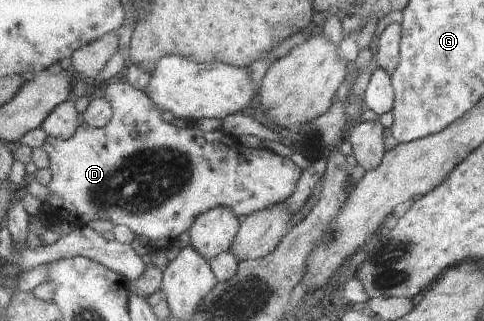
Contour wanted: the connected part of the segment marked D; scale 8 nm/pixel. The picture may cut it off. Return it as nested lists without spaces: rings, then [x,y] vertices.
[[[122,81],[111,82],[105,89],[104,97],[112,104],[114,109],[114,117],[106,127],[94,128],[86,123],[81,123],[74,137],[63,140],[48,136],[46,143],[43,145],[43,148],[48,151],[50,159],[52,159],[49,167],[52,179],[46,186],[48,191],[50,191],[50,197],[44,203],[45,205],[52,206],[50,215],[63,217],[64,213],[70,211],[70,221],[78,219],[80,228],[86,227],[90,221],[106,219],[106,221],[111,221],[114,225],[125,225],[135,236],[140,235],[144,237],[153,250],[166,250],[177,245],[178,237],[182,233],[190,231],[190,227],[197,221],[197,217],[205,214],[206,211],[216,209],[216,207],[227,207],[237,212],[238,217],[248,217],[258,213],[258,211],[273,209],[274,206],[284,203],[294,195],[298,182],[302,179],[303,170],[294,161],[278,155],[278,153],[268,148],[247,147],[246,143],[242,143],[242,139],[235,138],[234,135],[228,135],[222,129],[218,131],[202,131],[201,127],[192,127],[191,125],[189,127],[176,127],[171,122],[164,121],[160,116],[161,111],[158,109],[157,104],[150,99],[145,90],[138,90],[136,87],[132,87],[130,83],[122,83]]]

